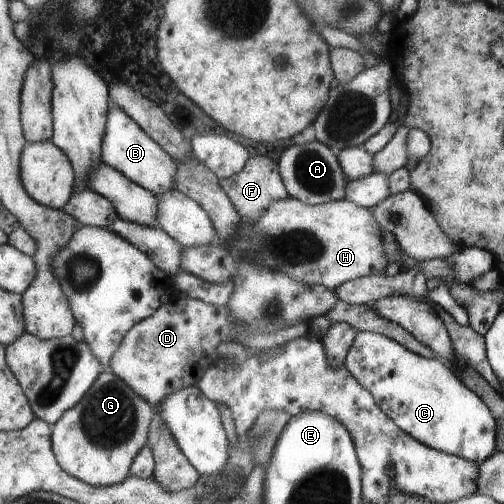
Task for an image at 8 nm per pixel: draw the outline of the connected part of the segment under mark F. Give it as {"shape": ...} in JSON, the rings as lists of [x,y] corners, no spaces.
{"shape":[[[256,155],[248,158],[244,168],[234,176],[221,179],[220,186],[234,204],[240,218],[248,222],[256,222],[274,200],[284,200],[289,197],[280,176],[279,164],[268,156]]]}

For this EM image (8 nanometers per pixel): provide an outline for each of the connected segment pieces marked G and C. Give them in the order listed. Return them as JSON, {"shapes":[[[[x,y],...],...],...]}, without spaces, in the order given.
{"shapes":[[[[113,370],[105,371],[91,391],[72,410],[64,414],[64,418],[54,425],[54,452],[60,464],[68,474],[72,474],[92,486],[116,486],[128,480],[131,464],[135,456],[147,446],[148,428],[155,418],[155,410],[137,392],[134,392],[128,382],[120,378]]],[[[358,331],[343,365],[361,385],[364,385],[364,388],[370,390],[379,407],[395,423],[422,444],[446,452],[448,455],[472,460],[478,465],[497,451],[496,421],[491,415],[491,409],[484,404],[482,397],[472,392],[472,389],[460,380],[454,369],[442,359],[420,356],[411,349],[404,348],[404,345],[392,340],[391,337],[372,331]]]]}

